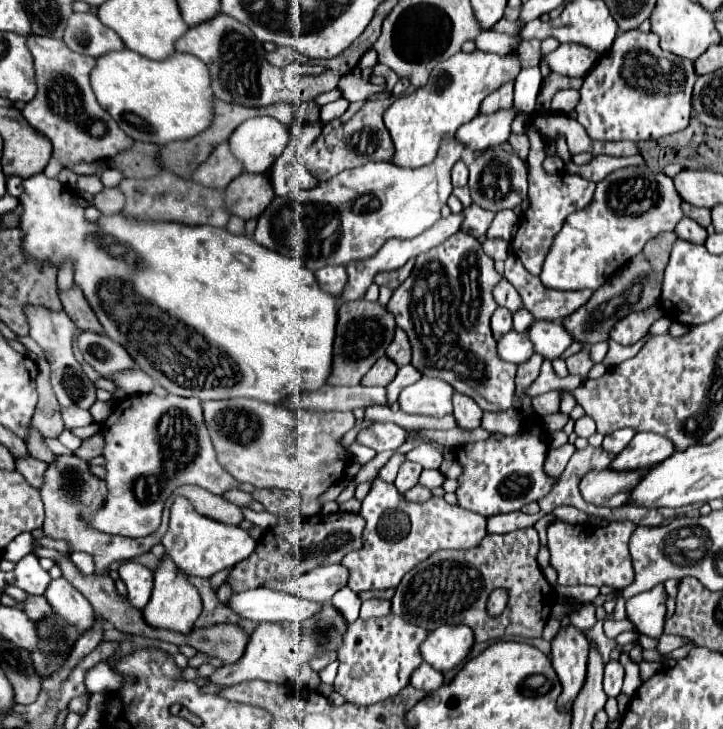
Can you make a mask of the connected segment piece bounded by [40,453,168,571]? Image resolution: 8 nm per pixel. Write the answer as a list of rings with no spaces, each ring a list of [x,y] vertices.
[[[60,455],[54,463],[48,465],[44,473],[44,485],[40,487],[40,495],[46,509],[46,521],[42,525],[44,535],[52,539],[60,539],[70,543],[72,551],[90,553],[94,557],[94,571],[108,571],[110,563],[114,561],[130,561],[142,553],[148,553],[156,543],[162,541],[164,533],[168,531],[168,511],[164,511],[162,525],[148,537],[132,539],[132,537],[116,537],[116,535],[102,535],[102,531],[94,531],[90,527],[90,515],[102,507],[106,501],[106,483],[90,473],[90,465],[78,455]]]

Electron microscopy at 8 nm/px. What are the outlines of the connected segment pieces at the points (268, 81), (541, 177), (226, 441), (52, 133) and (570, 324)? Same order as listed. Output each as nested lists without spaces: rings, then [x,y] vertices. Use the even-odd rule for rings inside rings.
[[[220,13],[206,23],[190,27],[188,33],[178,39],[176,51],[196,55],[210,67],[214,93],[222,101],[238,103],[244,107],[264,107],[274,101],[288,101],[294,107],[296,119],[300,123],[312,121],[312,117],[318,115],[316,113],[318,105],[302,101],[296,91],[290,91],[286,87],[286,83],[282,81],[284,69],[270,65],[266,61],[266,51],[264,51],[262,43],[258,39],[254,39],[254,33],[246,25],[232,19],[230,15]]]
[[[528,127],[526,131],[530,141],[530,151],[528,154],[528,165],[530,165],[530,175],[528,175],[528,209],[522,213],[520,219],[520,227],[516,237],[512,239],[512,253],[522,261],[522,265],[532,273],[532,275],[540,275],[542,273],[542,263],[554,243],[554,237],[558,235],[558,231],[562,229],[566,217],[572,211],[578,211],[582,207],[586,207],[592,201],[592,193],[596,189],[596,183],[576,175],[576,173],[566,173],[564,175],[548,175],[542,169],[542,161],[546,157],[545,144],[540,141],[538,133],[534,131],[534,127]]]
[[[226,399],[226,401],[204,401],[204,419],[218,453],[218,461],[230,475],[242,483],[252,483],[256,487],[278,487],[290,489],[302,497],[300,513],[304,517],[316,515],[320,511],[318,497],[336,481],[342,479],[344,467],[348,463],[348,453],[338,445],[338,439],[354,427],[352,411],[290,411],[286,407],[276,407],[256,399]]]
[[[28,37],[28,49],[34,55],[36,65],[36,81],[38,93],[26,103],[22,109],[24,119],[44,133],[54,145],[54,157],[66,165],[68,161],[96,161],[96,159],[112,159],[122,151],[128,151],[134,145],[114,119],[110,119],[108,111],[104,111],[90,87],[90,71],[94,69],[96,59],[88,55],[78,55],[70,51],[62,39],[54,37]]]
[[[662,233],[654,239],[650,239],[650,243],[646,243],[644,251],[640,255],[636,255],[634,259],[630,259],[630,263],[624,267],[622,275],[616,281],[612,281],[612,283],[606,281],[598,291],[592,293],[592,297],[586,305],[582,305],[578,311],[568,315],[562,321],[562,325],[566,327],[566,331],[570,331],[572,339],[582,343],[584,347],[590,347],[598,341],[606,341],[610,335],[610,329],[614,327],[614,323],[618,323],[618,319],[622,319],[628,313],[642,311],[642,309],[648,309],[650,305],[654,305],[660,297],[662,271],[668,263],[670,249],[676,243],[676,239],[678,237],[674,233]]]

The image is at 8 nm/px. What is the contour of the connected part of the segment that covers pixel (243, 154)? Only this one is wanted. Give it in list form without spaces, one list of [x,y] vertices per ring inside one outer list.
[[[274,117],[248,119],[228,139],[232,153],[244,163],[248,173],[266,173],[288,141],[288,127]]]

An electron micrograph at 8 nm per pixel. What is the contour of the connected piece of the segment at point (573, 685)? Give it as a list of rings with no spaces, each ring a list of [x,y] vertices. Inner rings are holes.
[[[576,627],[560,629],[552,641],[552,667],[560,679],[562,693],[558,697],[558,709],[564,711],[566,703],[572,703],[586,681],[586,655],[590,645],[582,631]]]

